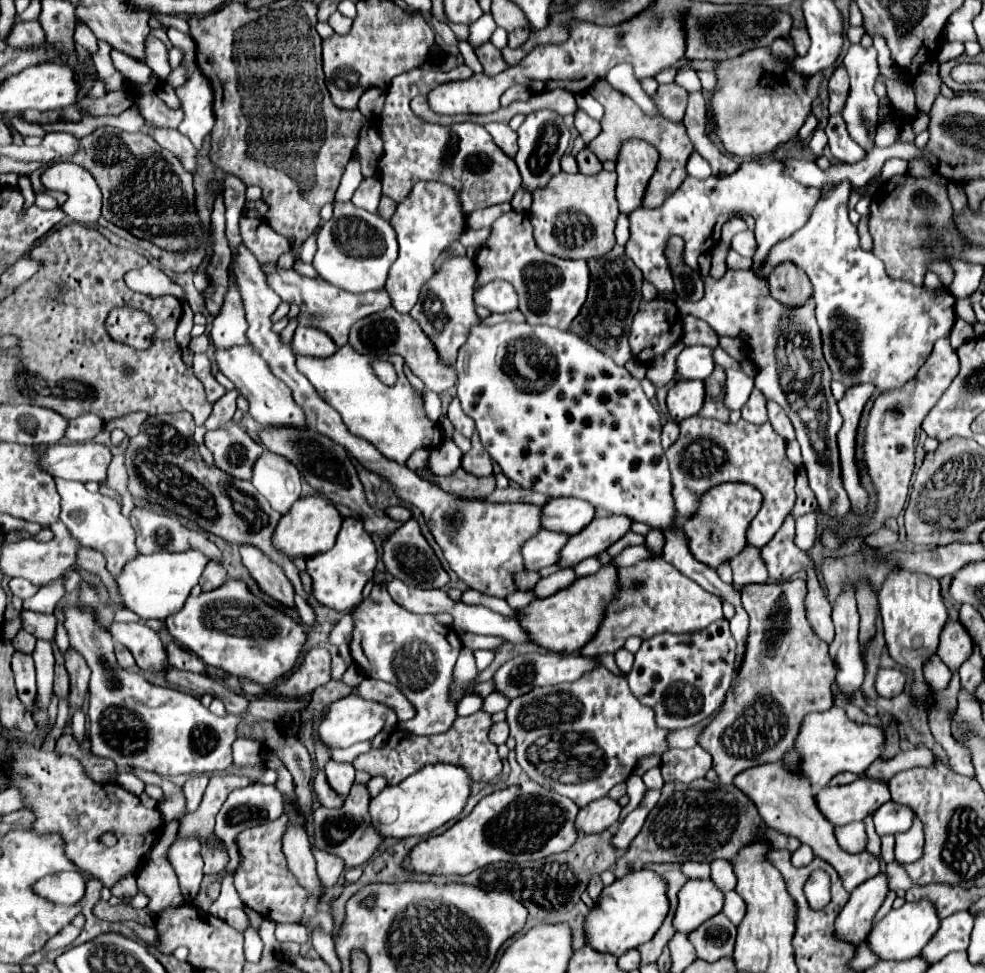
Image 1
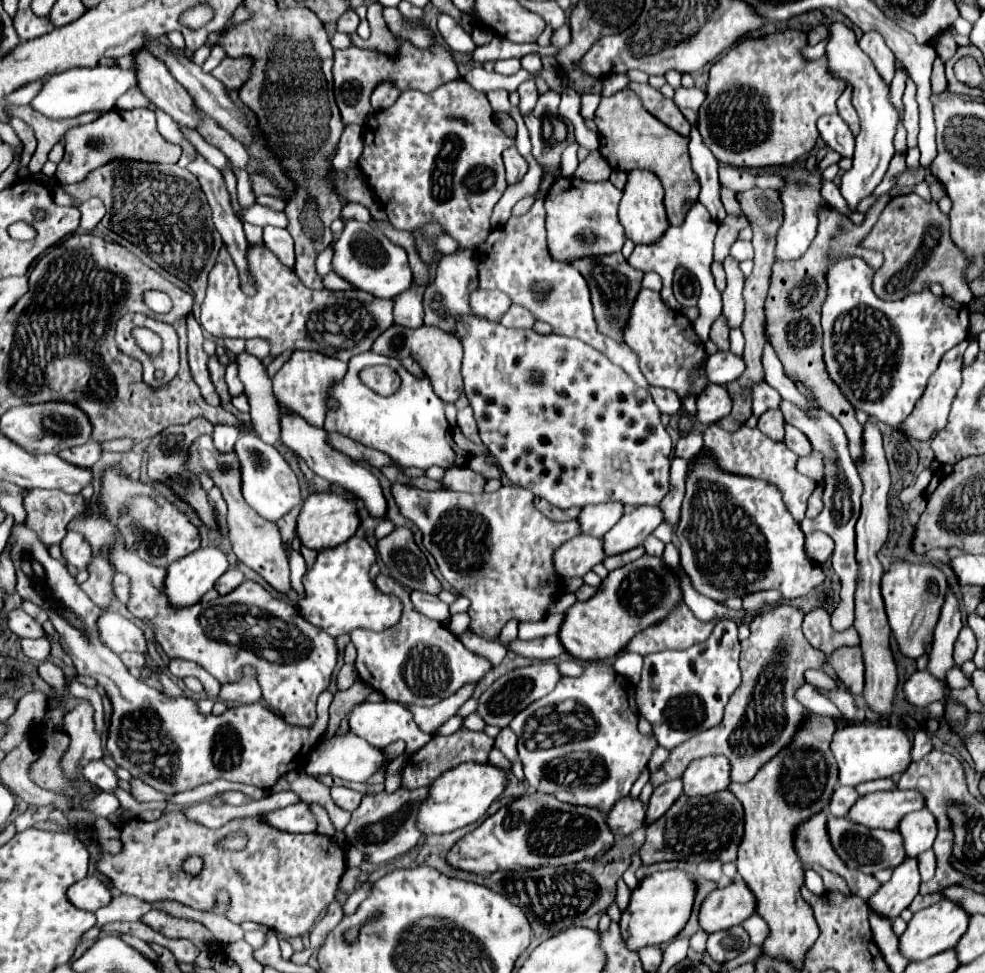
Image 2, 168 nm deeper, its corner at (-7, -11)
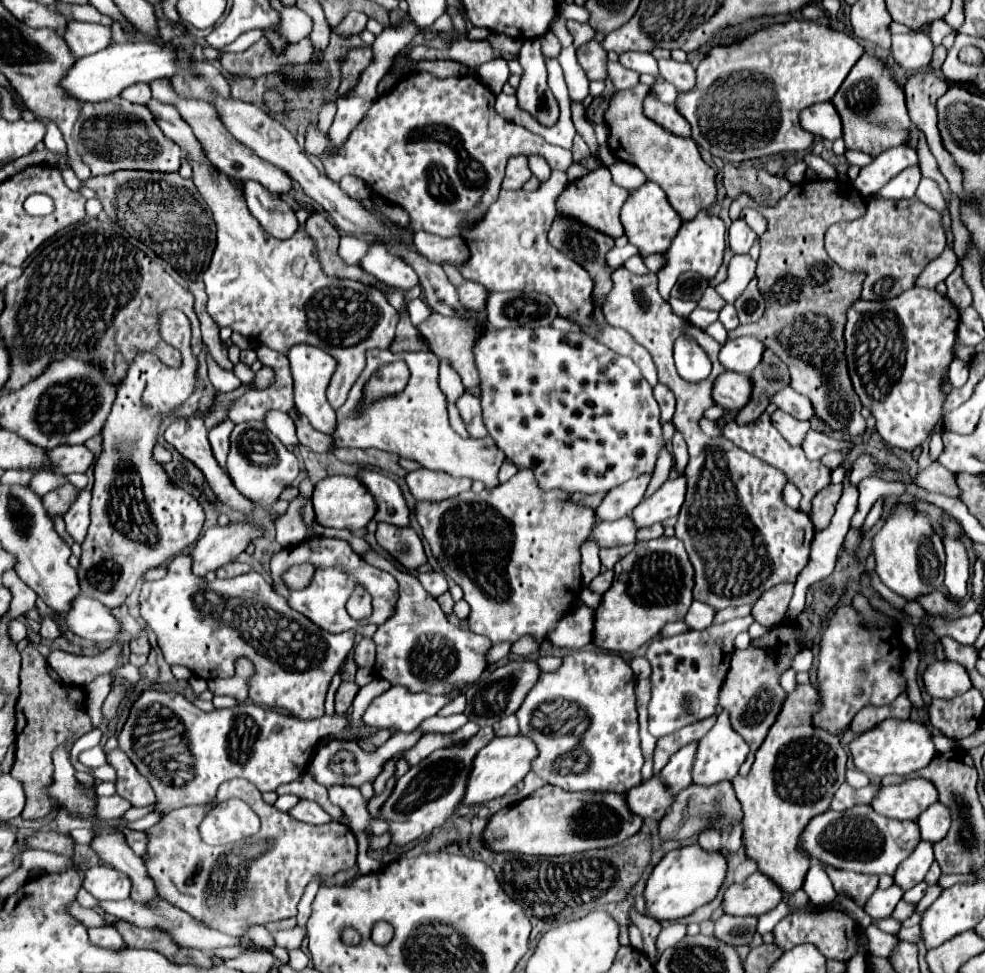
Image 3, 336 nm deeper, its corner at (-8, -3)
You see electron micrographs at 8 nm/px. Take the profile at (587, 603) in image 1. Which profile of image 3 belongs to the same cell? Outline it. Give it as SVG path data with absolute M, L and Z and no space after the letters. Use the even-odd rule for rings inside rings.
M659 537L635 543L633 551L615 565L615 581L597 607L593 643L607 651L631 653L655 639L671 621L681 621L691 603L695 585L693 565L677 537Z

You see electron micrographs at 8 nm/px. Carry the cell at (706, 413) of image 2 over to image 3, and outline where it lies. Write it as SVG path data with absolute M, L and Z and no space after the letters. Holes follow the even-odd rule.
M725 371L715 381L713 399L715 399L715 403L719 407L737 413L737 411L741 411L749 403L751 389L753 389L753 383L751 383L749 375Z

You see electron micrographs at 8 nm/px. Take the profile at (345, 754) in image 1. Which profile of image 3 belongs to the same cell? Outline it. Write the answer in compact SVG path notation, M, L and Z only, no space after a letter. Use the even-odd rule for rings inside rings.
M491 727L479 729L479 733L471 739L467 739L461 745L449 747L449 749L437 749L429 757L425 757L421 763L413 765L395 785L391 797L381 809L379 819L385 819L389 823L389 829L393 833L391 843L395 845L407 845L415 839L419 839L425 833L431 833L433 829L439 829L459 807L463 801L467 779L473 769L473 759L491 739L495 737Z

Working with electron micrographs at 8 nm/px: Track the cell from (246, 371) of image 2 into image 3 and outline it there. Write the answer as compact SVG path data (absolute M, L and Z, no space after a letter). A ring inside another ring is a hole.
M269 413L269 417L265 417L265 425L267 429L277 435L281 439L281 443L285 447L293 447L297 445L297 435L295 435L295 425L293 425L293 419L287 415L287 413Z

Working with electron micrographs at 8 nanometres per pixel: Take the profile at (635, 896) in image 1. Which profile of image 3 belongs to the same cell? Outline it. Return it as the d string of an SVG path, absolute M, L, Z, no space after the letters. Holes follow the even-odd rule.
M699 843L669 851L651 871L645 887L645 901L649 917L661 919L683 919L697 907L713 901L721 889L727 873L727 861L721 853L705 851Z

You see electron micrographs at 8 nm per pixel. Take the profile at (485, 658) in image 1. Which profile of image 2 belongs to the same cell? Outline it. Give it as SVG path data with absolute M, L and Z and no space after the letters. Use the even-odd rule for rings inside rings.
M462 633L462 635L460 635L460 641L462 641L474 655L484 657L486 661L490 659L492 667L500 665L502 659L506 657L506 649L504 649L498 641L486 641L486 639L480 639L480 637L472 635L472 633Z

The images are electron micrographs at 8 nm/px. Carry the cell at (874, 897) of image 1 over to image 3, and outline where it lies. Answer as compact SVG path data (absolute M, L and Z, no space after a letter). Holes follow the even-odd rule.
M921 841L917 845L917 849L899 865L899 869L895 873L895 883L905 891L915 887L917 883L921 883L925 879L933 861L935 861L933 843Z

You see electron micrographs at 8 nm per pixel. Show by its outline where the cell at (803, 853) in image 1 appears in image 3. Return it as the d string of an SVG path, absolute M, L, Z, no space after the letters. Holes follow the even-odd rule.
M811 863L809 871L805 875L803 891L807 893L807 897L813 905L827 905L837 897L827 873L821 867L817 867L817 863Z

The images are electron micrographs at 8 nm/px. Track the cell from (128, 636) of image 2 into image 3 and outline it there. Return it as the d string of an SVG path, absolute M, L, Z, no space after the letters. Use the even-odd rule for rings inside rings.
M77 595L71 601L63 623L73 635L95 643L111 643L121 627L121 623L111 615L109 609L105 609L105 605L85 595Z

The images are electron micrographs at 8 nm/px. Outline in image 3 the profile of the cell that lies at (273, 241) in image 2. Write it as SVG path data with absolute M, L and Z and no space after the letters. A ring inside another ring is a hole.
M243 181L243 195L253 217L273 237L287 239L299 229L295 209L281 197L275 197L271 191L267 191L261 183Z

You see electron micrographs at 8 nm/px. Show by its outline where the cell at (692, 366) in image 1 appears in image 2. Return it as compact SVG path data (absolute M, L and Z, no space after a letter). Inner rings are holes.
M716 351L706 361L706 379L708 383L726 385L728 381L734 381L744 371L744 359L738 355L732 355L730 351Z

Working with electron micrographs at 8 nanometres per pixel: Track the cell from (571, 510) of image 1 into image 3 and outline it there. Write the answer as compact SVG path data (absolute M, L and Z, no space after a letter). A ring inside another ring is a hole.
M643 473L635 479L629 479L629 481L621 483L617 489L611 489L607 493L603 503L595 509L595 513L603 521L615 521L617 517L629 515L639 505L639 501L643 499L649 481L651 481L651 475Z

